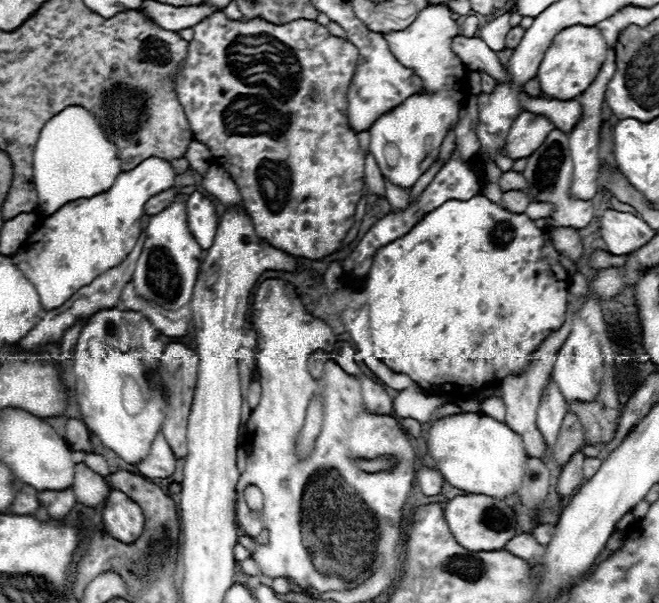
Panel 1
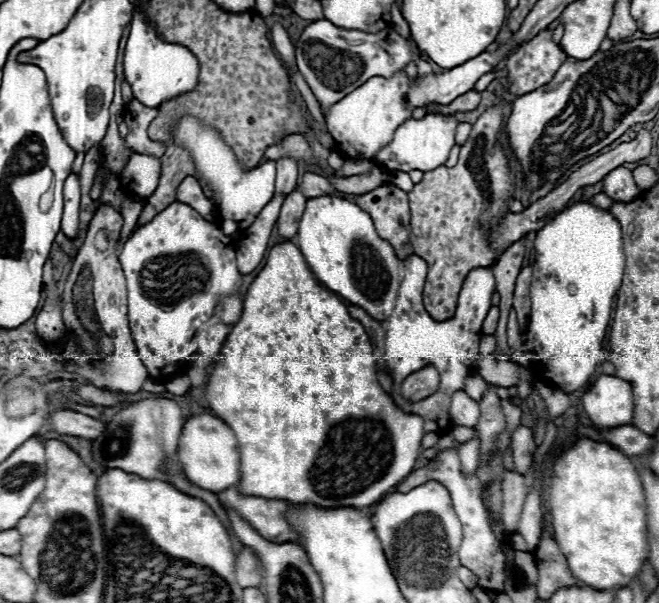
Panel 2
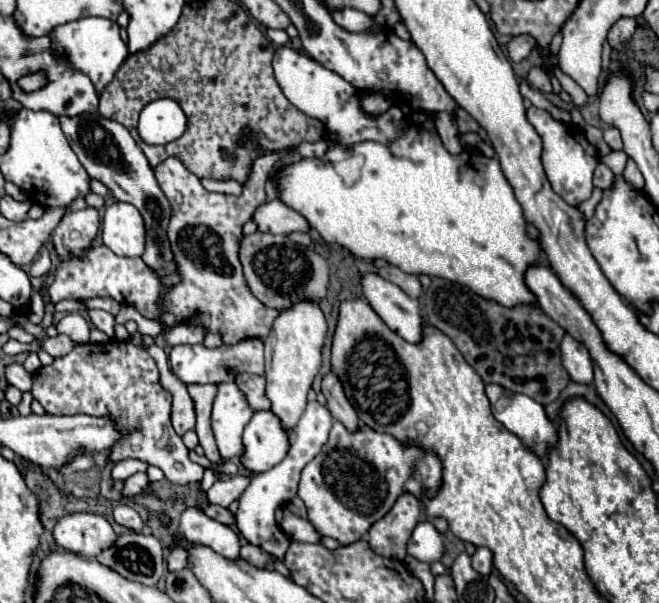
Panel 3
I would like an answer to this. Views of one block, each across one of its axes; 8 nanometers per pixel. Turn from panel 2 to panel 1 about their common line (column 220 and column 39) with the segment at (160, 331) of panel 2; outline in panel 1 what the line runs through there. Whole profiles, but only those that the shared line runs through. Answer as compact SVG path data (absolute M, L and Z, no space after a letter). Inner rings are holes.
M152 156L152 158L144 160L142 164L138 164L134 170L120 172L108 192L98 194L94 198L80 198L78 202L68 202L66 206L62 206L62 210L58 210L58 214L46 218L42 228L24 242L24 246L18 250L16 256L12 256L14 264L34 284L34 288L40 296L42 308L54 310L54 308L62 306L62 302L66 302L66 298L70 298L82 286L88 286L94 278L98 278L106 270L118 266L132 252L132 248L140 236L138 224L144 214L146 200L154 194L170 190L174 186L174 178L176 178L174 166L162 158Z

